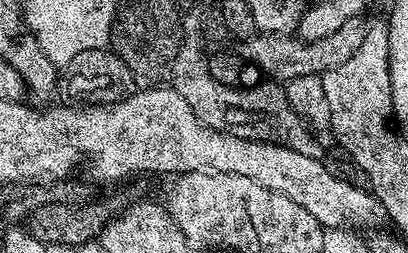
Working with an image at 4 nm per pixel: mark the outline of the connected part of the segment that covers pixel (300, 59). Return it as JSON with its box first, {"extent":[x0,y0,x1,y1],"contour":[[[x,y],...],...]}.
{"extent":[238,17,366,81],"contour":[[[360,17],[346,21],[346,25],[342,25],[342,29],[330,33],[330,37],[322,37],[313,43],[306,43],[292,33],[283,35],[257,33],[239,44],[238,55],[239,58],[256,64],[265,76],[276,81],[287,81],[303,75],[323,76],[324,72],[342,65],[342,61],[349,59],[358,49],[358,45],[362,45],[362,37],[366,30],[364,21]]]}

